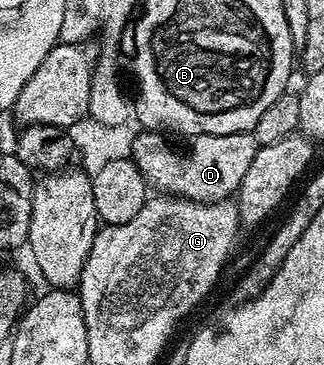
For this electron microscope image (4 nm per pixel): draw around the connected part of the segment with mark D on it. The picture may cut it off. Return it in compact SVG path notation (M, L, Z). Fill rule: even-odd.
M139 129L134 135L129 157L134 159L140 172L146 178L155 191L166 196L175 198L191 198L193 202L224 202L231 196L237 195L238 186L244 180L244 172L248 172L252 160L256 160L258 151L258 141L254 139L253 133L243 132L241 134L199 134L193 139L187 154L181 154L178 150L173 150L166 143L167 135L156 130Z

